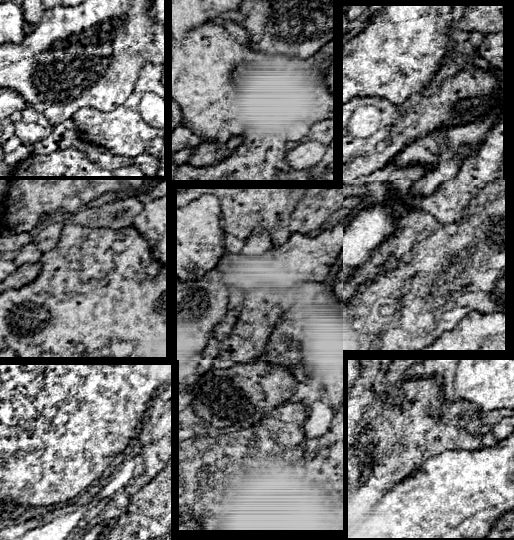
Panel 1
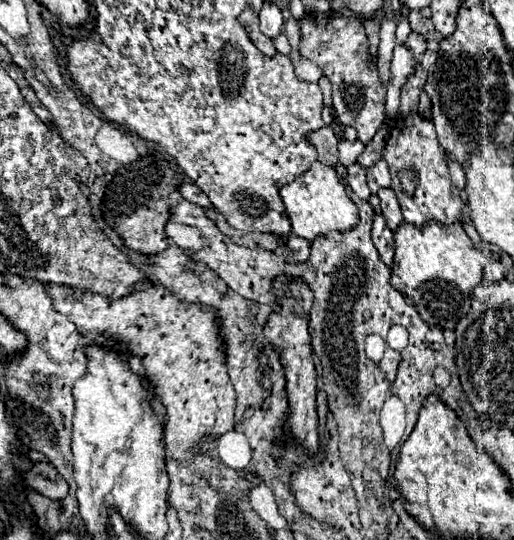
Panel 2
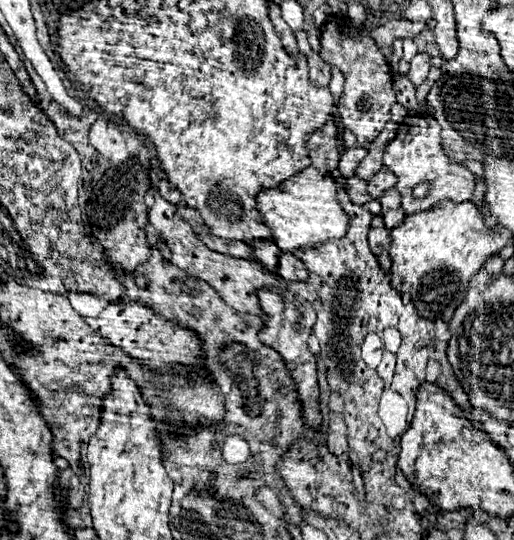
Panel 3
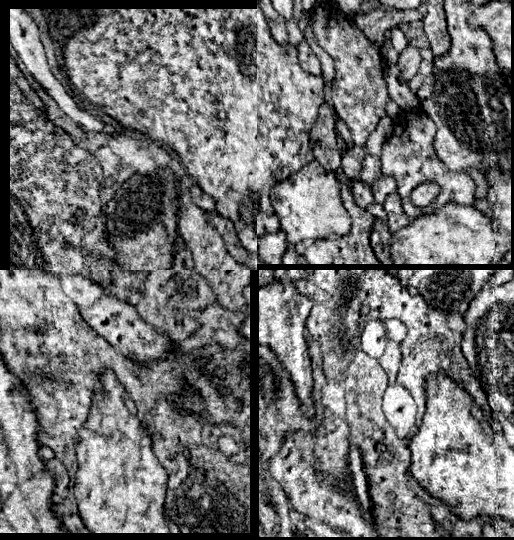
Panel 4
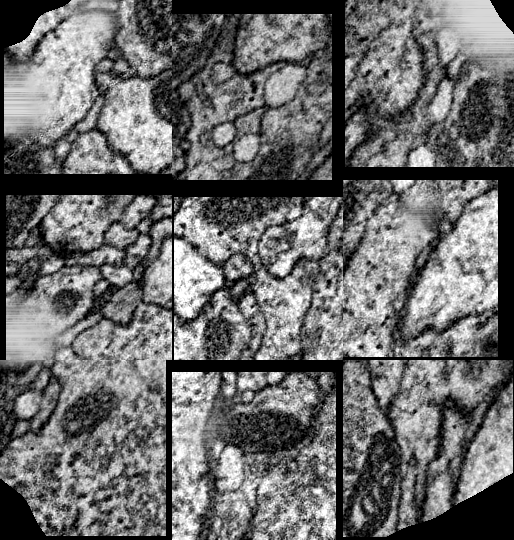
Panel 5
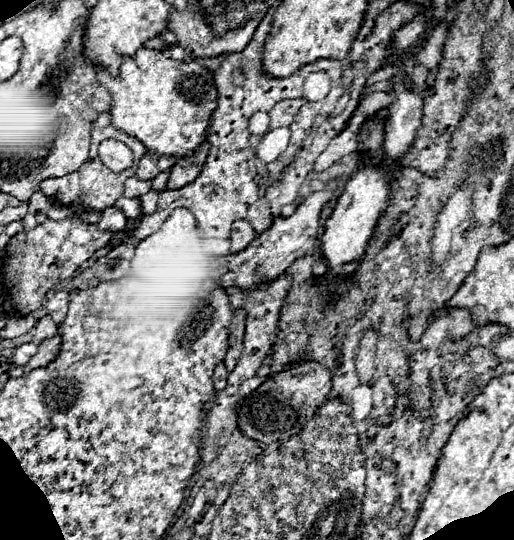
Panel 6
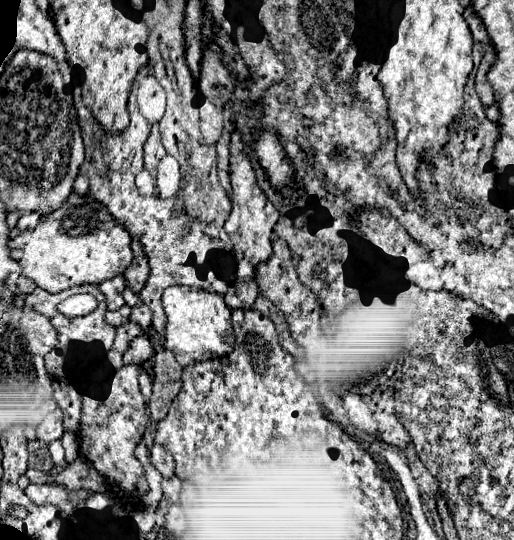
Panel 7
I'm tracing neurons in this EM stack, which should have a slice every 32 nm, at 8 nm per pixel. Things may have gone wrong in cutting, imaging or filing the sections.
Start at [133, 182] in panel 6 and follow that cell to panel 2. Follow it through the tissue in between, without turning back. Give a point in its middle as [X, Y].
[380, 176]

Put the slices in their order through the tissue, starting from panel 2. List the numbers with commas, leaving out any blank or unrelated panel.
2, 5, 3, 4, 7, 1, 6

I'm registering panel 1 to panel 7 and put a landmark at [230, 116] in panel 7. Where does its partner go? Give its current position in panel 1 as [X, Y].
[381, 187]

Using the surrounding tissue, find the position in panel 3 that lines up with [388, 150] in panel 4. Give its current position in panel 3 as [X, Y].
[391, 151]

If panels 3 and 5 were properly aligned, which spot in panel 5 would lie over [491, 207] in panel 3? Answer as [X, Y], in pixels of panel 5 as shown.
[88, 104]

